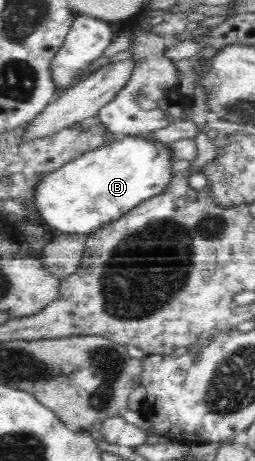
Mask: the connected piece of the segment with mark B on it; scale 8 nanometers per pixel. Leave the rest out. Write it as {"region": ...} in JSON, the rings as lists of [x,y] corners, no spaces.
{"region":[[[140,134],[137,136],[123,136],[115,141],[110,141],[107,145],[99,147],[97,150],[85,153],[76,159],[73,159],[69,164],[61,167],[61,170],[55,171],[55,173],[50,174],[47,178],[41,181],[40,185],[37,187],[37,199],[36,206],[37,211],[39,211],[41,217],[51,226],[51,228],[56,229],[58,234],[72,235],[75,233],[90,234],[97,229],[104,227],[109,223],[113,223],[116,219],[119,219],[122,215],[125,215],[129,210],[136,208],[141,202],[151,199],[153,196],[161,195],[169,187],[169,183],[172,182],[173,176],[175,176],[175,161],[173,157],[177,157],[173,145],[170,143],[165,143],[161,139],[153,139],[152,136],[147,134]]]}

